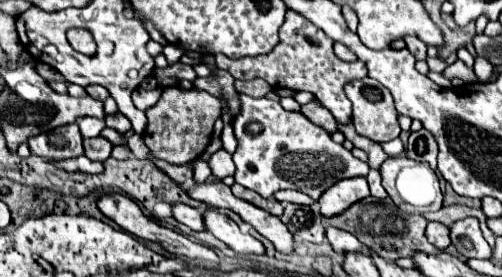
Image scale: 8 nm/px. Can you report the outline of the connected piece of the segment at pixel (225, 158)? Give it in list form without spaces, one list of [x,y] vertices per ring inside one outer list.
[[[224,149],[216,151],[212,157],[210,157],[210,167],[212,167],[212,173],[216,179],[224,179],[228,175],[234,175],[234,163],[232,163],[232,155]]]

